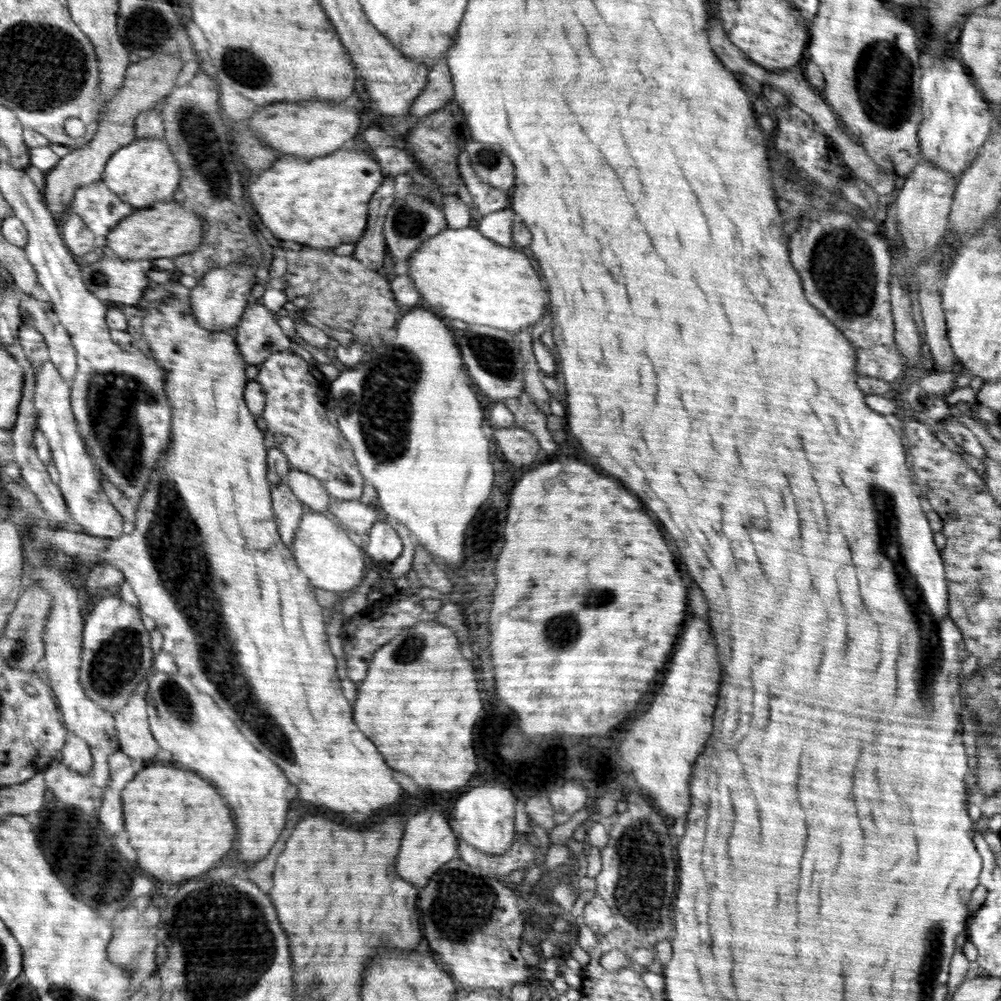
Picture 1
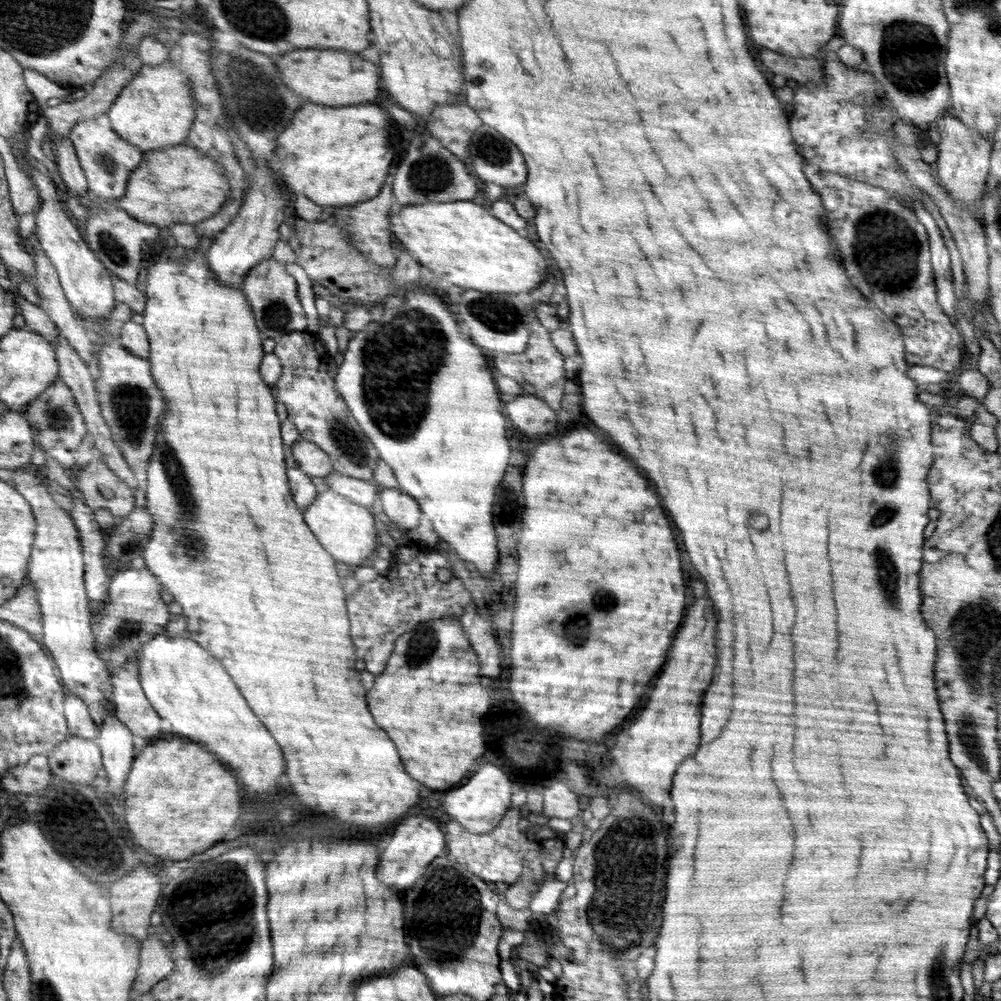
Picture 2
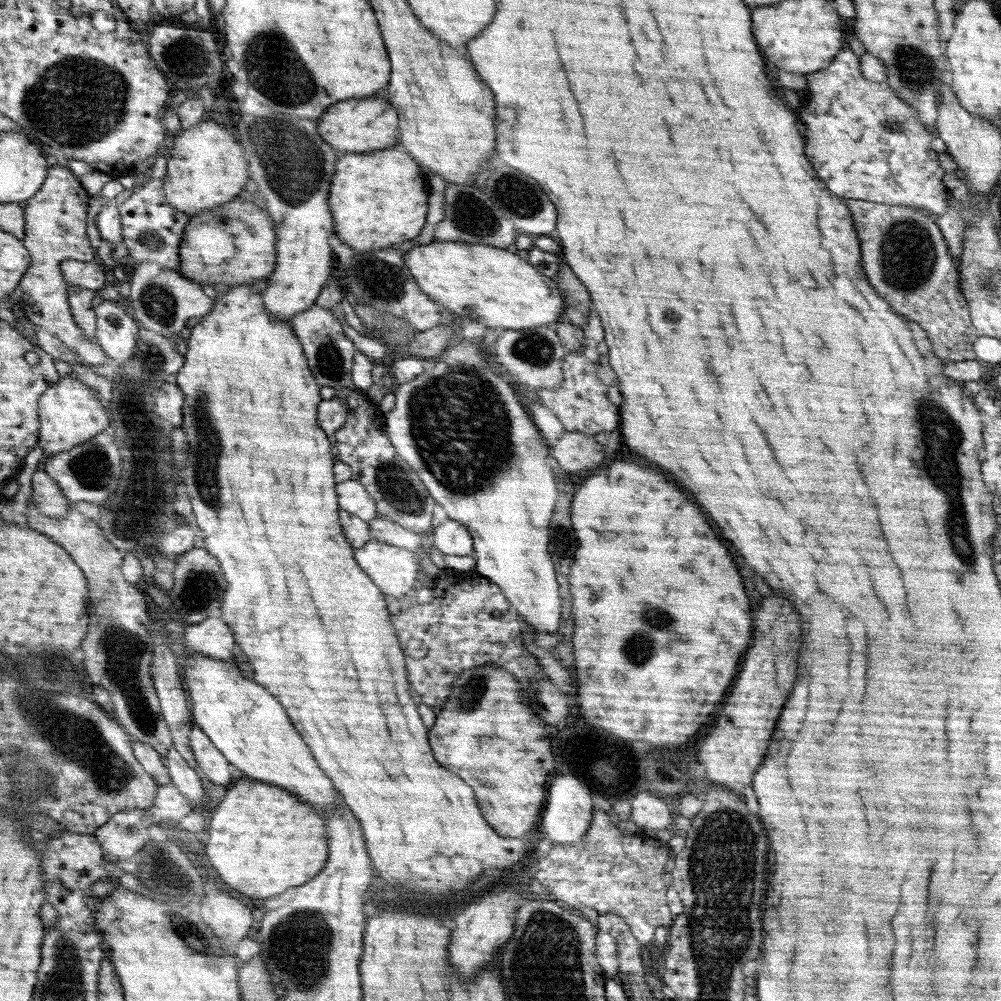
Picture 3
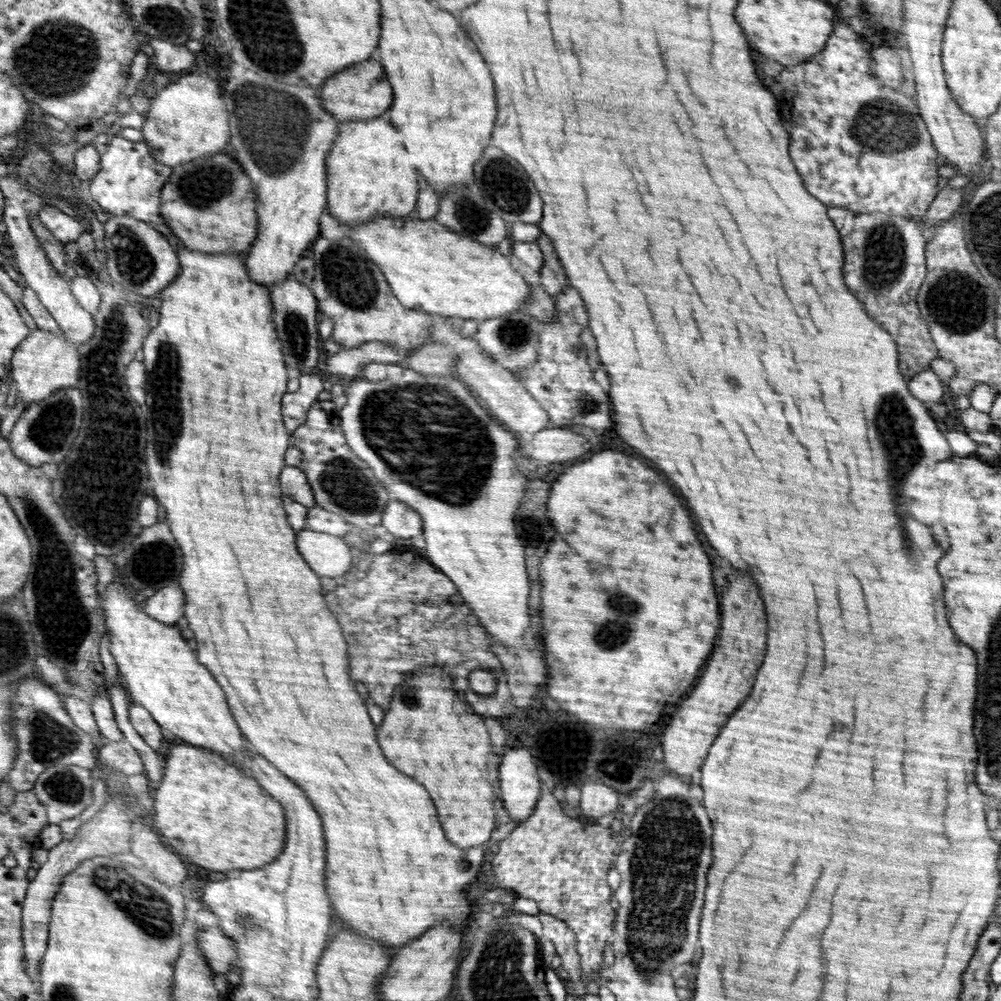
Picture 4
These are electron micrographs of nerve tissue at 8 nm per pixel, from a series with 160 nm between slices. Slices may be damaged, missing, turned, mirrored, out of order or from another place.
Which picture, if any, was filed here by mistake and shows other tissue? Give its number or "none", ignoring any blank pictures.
none

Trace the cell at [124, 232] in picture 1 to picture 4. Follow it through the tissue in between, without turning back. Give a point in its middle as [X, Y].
[210, 205]

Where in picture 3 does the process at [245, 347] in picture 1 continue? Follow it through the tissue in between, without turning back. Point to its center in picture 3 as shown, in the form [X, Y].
[330, 353]

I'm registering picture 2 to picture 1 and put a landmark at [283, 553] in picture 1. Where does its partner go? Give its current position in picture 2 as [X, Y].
[302, 529]

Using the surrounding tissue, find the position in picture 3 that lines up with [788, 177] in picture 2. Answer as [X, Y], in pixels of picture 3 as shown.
[809, 201]

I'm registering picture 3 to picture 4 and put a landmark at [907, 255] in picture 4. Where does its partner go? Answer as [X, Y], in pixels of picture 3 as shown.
[933, 238]

